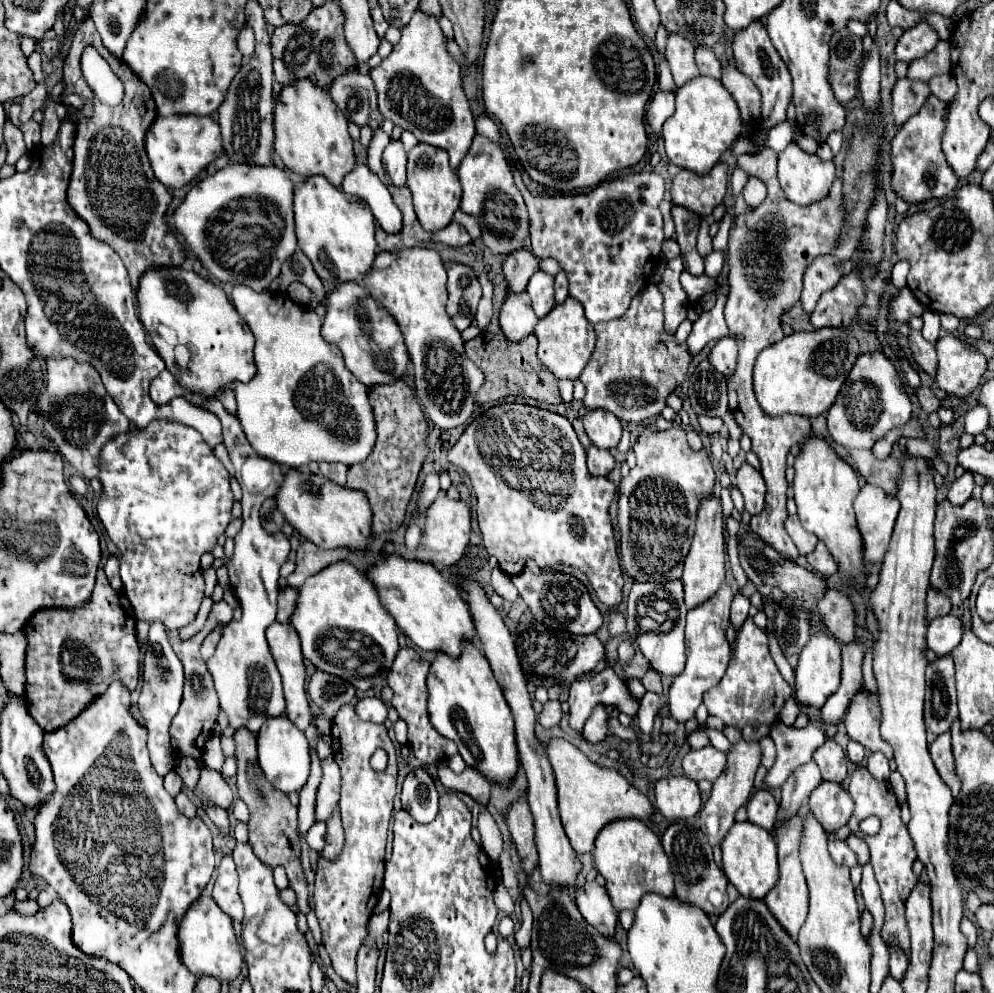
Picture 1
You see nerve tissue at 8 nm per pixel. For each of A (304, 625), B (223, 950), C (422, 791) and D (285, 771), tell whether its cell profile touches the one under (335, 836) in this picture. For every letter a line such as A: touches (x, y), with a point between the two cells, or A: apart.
A: apart
B: apart
C: apart
D: apart

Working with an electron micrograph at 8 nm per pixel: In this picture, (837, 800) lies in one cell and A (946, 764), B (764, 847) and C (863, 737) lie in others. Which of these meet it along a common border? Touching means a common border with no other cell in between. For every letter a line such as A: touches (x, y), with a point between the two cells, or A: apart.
A: apart
B: apart
C: apart

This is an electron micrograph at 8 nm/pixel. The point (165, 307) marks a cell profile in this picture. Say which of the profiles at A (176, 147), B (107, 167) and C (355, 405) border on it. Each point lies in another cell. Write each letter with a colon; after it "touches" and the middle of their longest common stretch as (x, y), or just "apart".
A: apart
B: touches (154, 264)
C: touches (254, 342)

